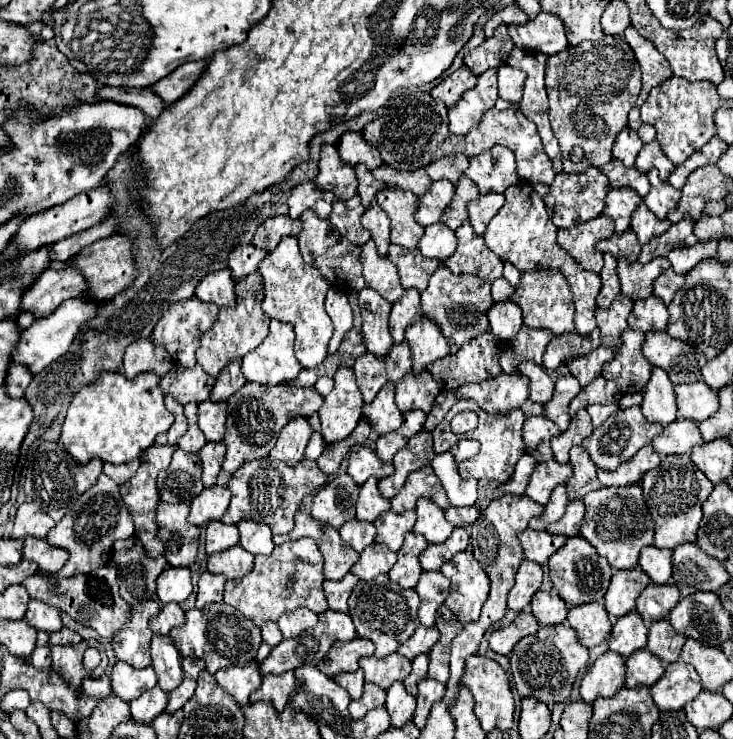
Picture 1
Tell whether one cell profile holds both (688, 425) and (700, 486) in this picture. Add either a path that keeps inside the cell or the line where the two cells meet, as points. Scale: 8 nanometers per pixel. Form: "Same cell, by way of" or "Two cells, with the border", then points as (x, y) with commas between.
Two cells, with the border (661, 458), (665, 458), (666, 456), (672, 454), (680, 455), (691, 453)

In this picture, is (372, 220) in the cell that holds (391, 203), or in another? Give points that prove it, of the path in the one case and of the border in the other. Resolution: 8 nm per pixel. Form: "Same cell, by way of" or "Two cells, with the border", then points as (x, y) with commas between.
Two cells, with the border (375, 199), (377, 199), (378, 204), (382, 207), (382, 210), (384, 210), (384, 212), (388, 215), (388, 218), (390, 219), (391, 243)

